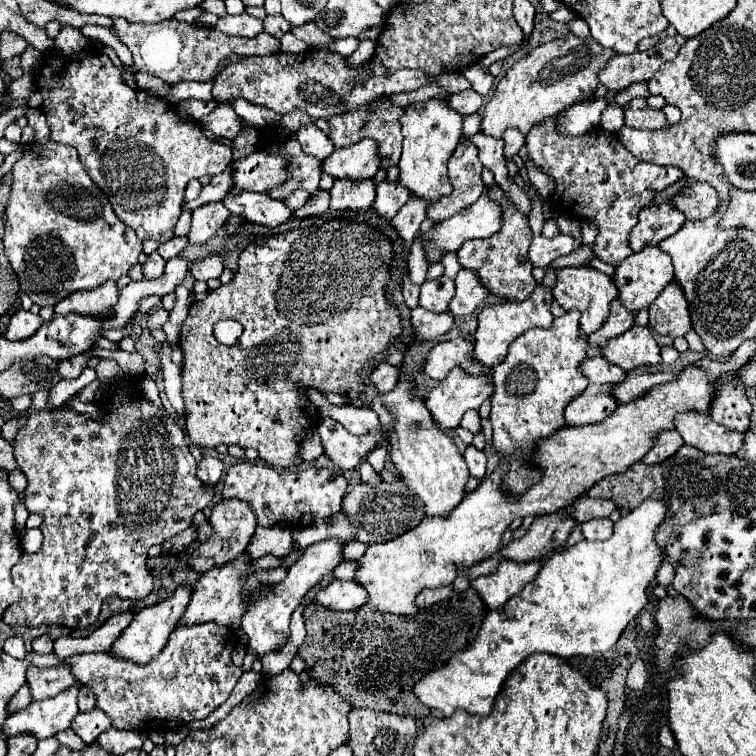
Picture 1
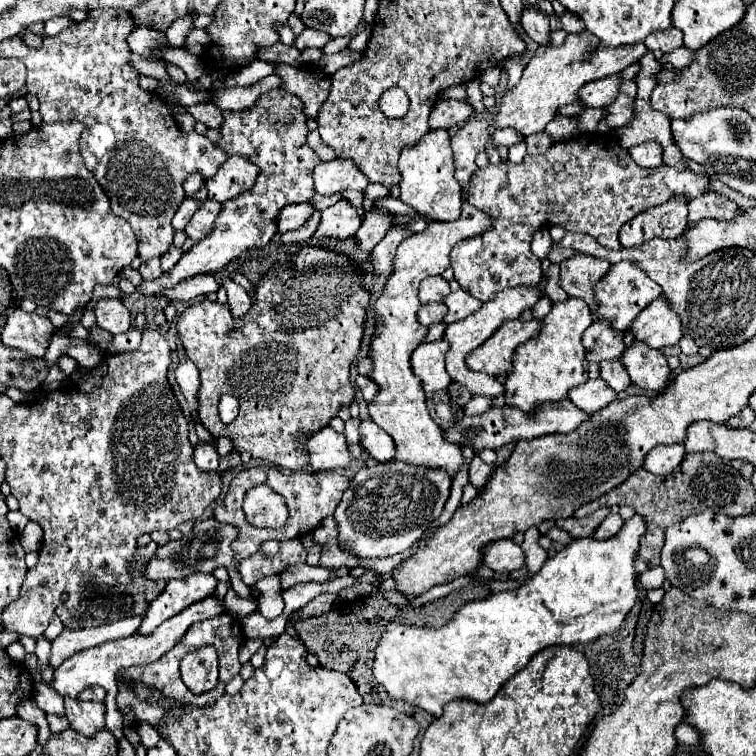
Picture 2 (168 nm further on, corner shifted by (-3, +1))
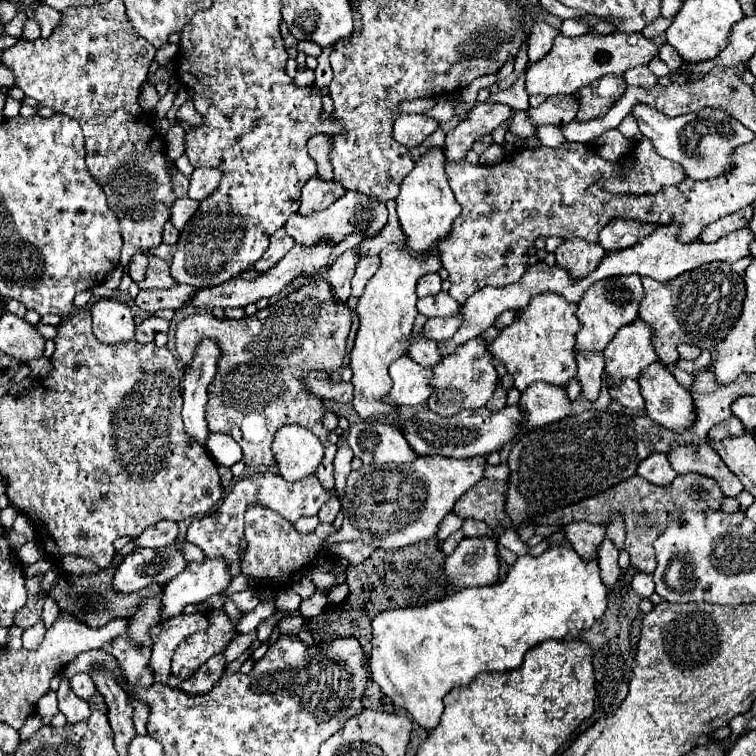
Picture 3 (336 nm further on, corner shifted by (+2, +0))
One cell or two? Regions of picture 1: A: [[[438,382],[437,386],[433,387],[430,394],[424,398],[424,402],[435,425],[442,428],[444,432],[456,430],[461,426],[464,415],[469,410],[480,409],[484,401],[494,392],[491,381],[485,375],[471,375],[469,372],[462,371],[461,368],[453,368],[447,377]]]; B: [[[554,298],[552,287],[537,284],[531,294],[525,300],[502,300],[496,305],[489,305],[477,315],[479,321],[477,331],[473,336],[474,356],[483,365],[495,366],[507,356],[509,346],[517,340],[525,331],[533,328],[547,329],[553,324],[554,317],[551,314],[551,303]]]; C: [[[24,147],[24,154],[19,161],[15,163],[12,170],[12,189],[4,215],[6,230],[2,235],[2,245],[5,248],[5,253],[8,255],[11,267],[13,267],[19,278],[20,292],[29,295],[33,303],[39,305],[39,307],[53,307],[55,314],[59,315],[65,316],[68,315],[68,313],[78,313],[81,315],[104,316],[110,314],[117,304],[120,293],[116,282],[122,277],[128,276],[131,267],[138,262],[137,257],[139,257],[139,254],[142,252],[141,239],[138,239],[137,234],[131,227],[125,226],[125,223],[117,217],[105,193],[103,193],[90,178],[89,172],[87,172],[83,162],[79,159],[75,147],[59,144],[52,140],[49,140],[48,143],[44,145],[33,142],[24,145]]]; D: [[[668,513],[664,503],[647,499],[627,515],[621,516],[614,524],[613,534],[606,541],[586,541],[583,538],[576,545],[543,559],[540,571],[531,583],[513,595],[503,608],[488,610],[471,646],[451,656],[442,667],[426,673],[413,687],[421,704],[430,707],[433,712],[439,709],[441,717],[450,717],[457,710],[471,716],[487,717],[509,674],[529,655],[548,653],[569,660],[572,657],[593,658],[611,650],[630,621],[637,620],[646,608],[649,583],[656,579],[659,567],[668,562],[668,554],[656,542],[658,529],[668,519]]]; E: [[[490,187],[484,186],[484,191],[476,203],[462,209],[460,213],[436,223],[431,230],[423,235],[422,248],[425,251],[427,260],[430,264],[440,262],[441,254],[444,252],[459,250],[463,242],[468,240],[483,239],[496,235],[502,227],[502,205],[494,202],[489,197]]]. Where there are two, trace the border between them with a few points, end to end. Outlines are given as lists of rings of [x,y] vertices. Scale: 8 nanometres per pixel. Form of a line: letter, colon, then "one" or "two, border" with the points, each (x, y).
A: one
B: one
C: two, border (115, 282), (110, 279), (92, 289), (75, 291), (52, 306)
D: one
E: one

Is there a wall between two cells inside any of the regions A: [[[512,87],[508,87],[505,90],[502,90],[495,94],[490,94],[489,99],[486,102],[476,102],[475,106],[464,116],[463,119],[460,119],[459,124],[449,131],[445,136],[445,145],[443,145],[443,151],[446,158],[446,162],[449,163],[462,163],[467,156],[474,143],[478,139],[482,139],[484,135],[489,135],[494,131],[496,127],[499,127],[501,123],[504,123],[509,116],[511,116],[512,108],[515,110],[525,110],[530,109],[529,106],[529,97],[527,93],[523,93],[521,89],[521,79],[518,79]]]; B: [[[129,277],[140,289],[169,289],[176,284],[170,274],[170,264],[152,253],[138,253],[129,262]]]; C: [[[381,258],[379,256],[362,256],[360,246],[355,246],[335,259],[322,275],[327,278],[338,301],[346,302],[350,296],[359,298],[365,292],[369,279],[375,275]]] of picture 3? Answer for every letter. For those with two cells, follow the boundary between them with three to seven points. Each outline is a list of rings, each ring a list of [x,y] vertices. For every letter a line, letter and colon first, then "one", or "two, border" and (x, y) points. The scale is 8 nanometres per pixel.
A: two, border (486, 102), (497, 101), (505, 103), (511, 108)
B: two, border (148, 254), (145, 274), (138, 284)
C: two, border (362, 256), (355, 267), (350, 281), (351, 295)

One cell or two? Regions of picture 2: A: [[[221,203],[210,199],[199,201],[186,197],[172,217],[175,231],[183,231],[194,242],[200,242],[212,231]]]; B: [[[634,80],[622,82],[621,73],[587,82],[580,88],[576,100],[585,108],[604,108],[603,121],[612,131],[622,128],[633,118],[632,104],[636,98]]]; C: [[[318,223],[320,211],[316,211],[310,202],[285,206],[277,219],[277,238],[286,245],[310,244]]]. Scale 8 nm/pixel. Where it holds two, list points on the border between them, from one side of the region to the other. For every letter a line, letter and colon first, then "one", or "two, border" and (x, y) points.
A: two, border (201, 201), (193, 211), (184, 230)
B: two, border (622, 82), (611, 102), (603, 107)
C: two, border (315, 210), (302, 226), (283, 231), (279, 234)

